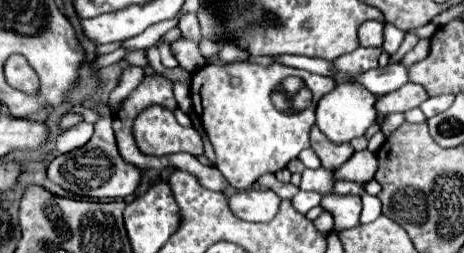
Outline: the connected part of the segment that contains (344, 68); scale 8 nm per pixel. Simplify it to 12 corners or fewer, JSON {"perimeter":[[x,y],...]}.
{"perimeter":[[355,48],[335,60],[337,82],[377,68],[379,48]]}

